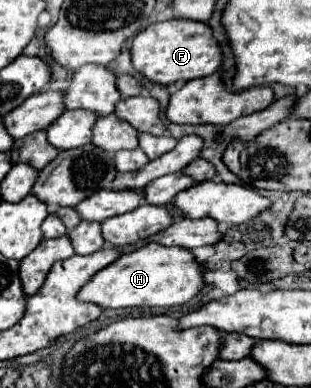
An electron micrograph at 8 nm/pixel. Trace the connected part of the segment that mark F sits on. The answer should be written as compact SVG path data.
M168 19L162 23L152 23L140 31L130 47L132 67L144 75L148 81L158 85L172 85L176 81L192 81L198 77L208 77L216 73L222 63L222 53L212 37L212 29L198 21L176 21Z

